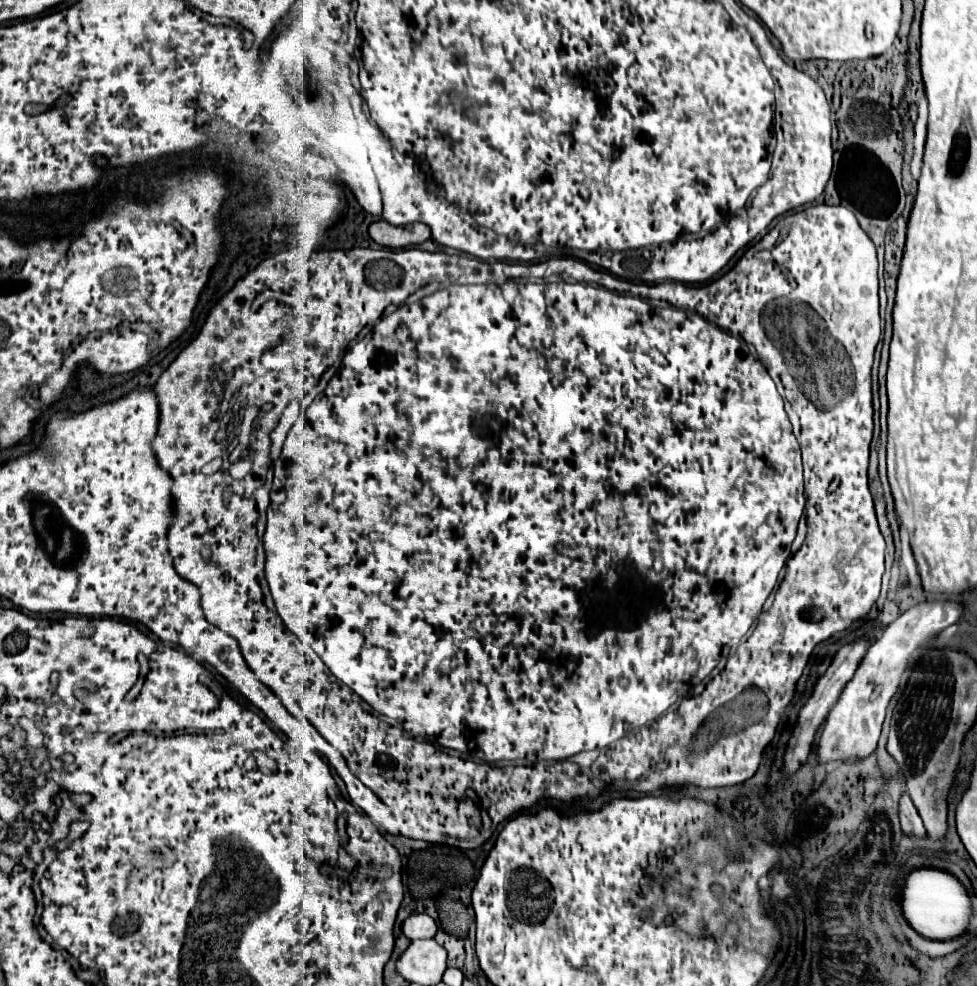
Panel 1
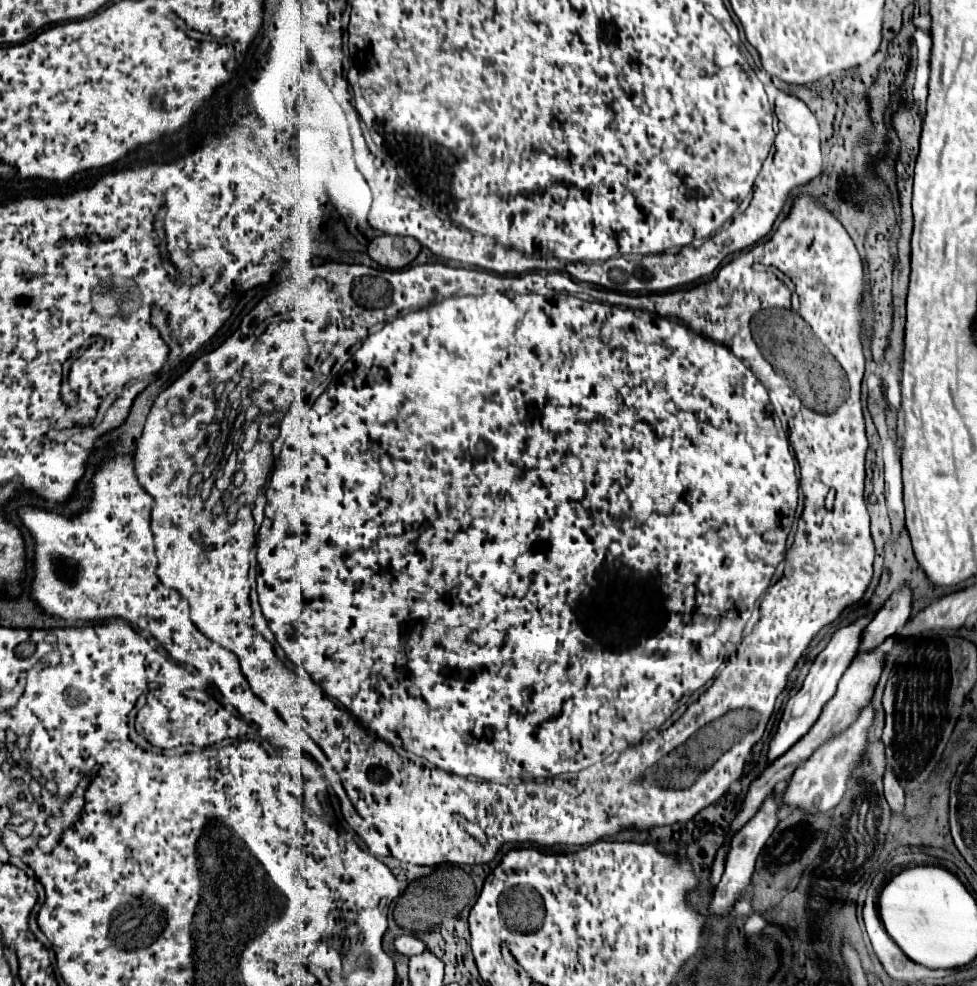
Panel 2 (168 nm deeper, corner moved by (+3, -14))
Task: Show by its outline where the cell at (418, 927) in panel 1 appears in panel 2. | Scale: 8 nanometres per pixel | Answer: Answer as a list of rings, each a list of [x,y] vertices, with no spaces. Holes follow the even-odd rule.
[[[402,934],[400,938],[394,940],[394,948],[404,956],[416,956],[426,950],[426,944],[416,934]]]

